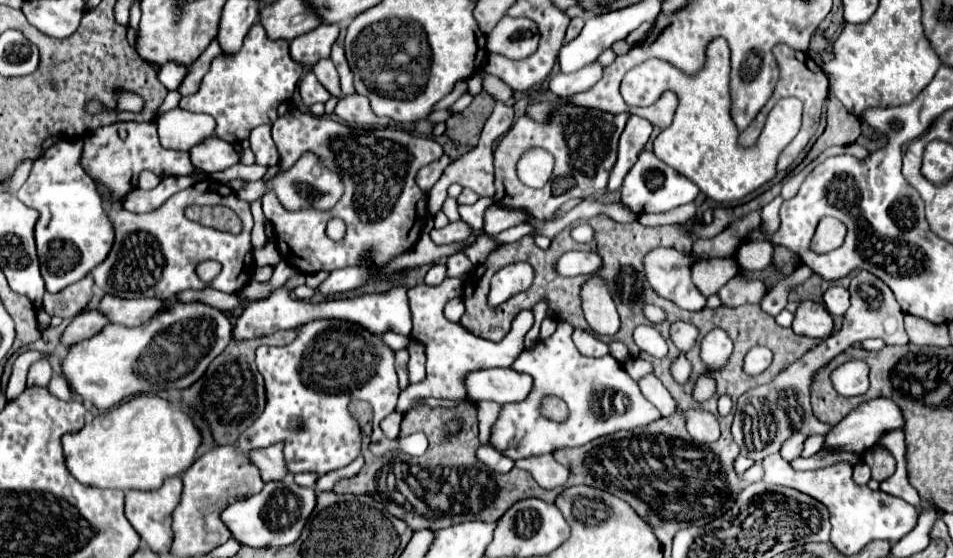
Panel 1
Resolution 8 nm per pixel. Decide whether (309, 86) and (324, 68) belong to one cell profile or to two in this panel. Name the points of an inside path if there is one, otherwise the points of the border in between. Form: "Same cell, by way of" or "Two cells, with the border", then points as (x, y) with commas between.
Two cells, with the border (311, 70), (316, 74), (318, 81), (320, 81), (320, 83), (331, 93), (331, 95)

